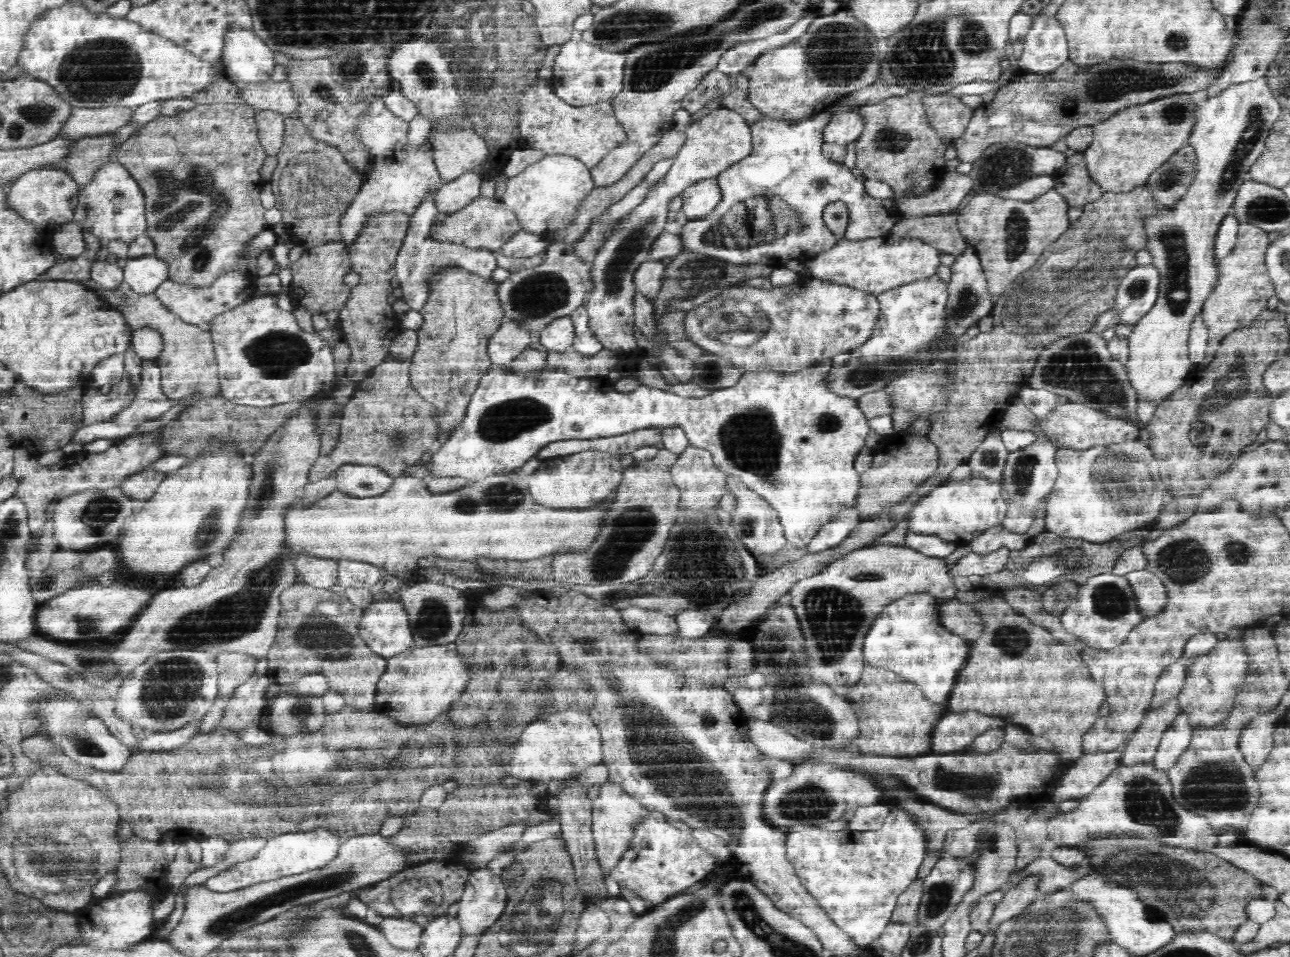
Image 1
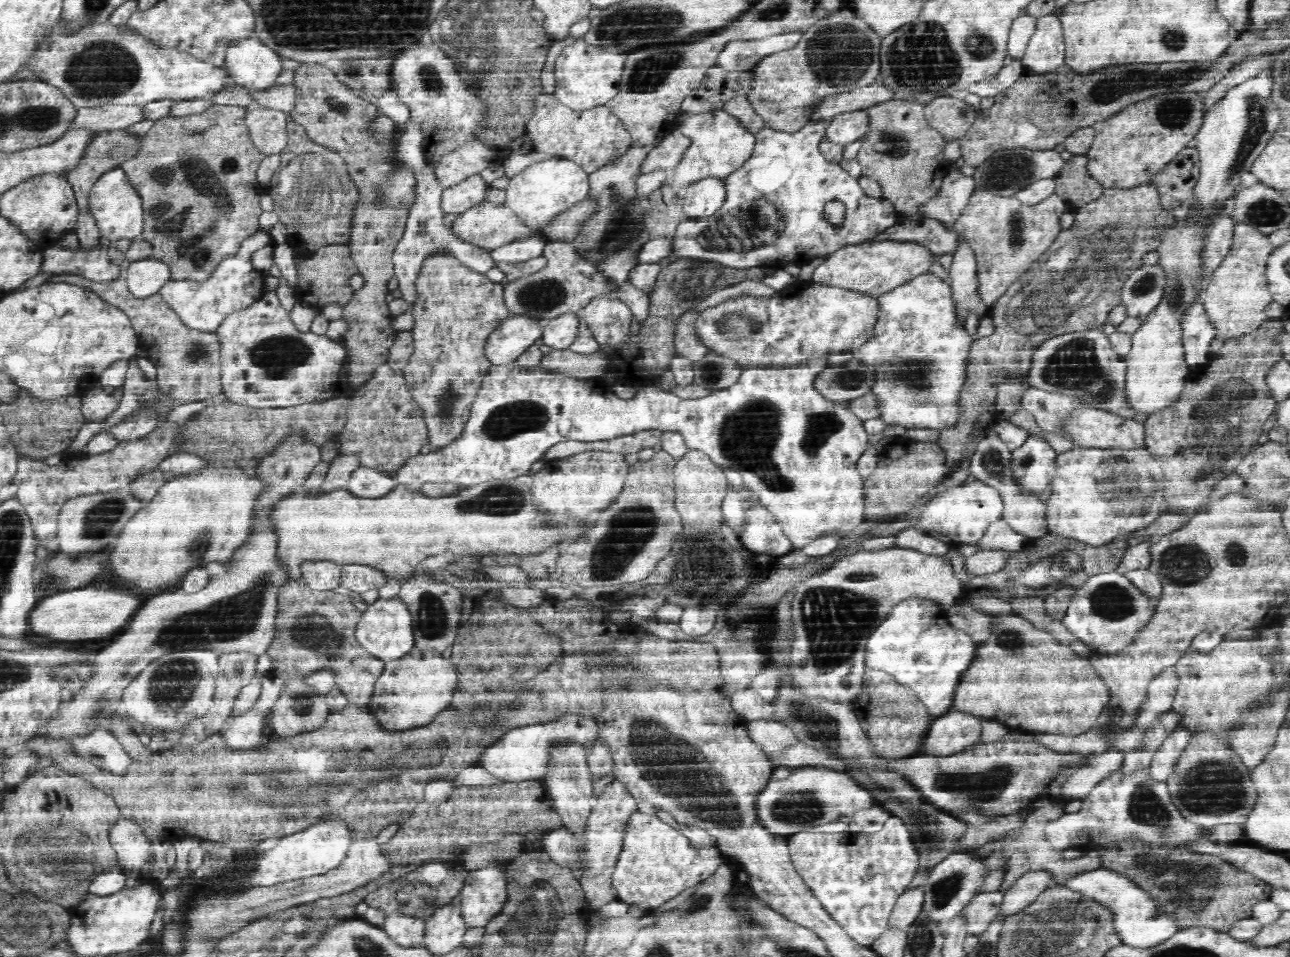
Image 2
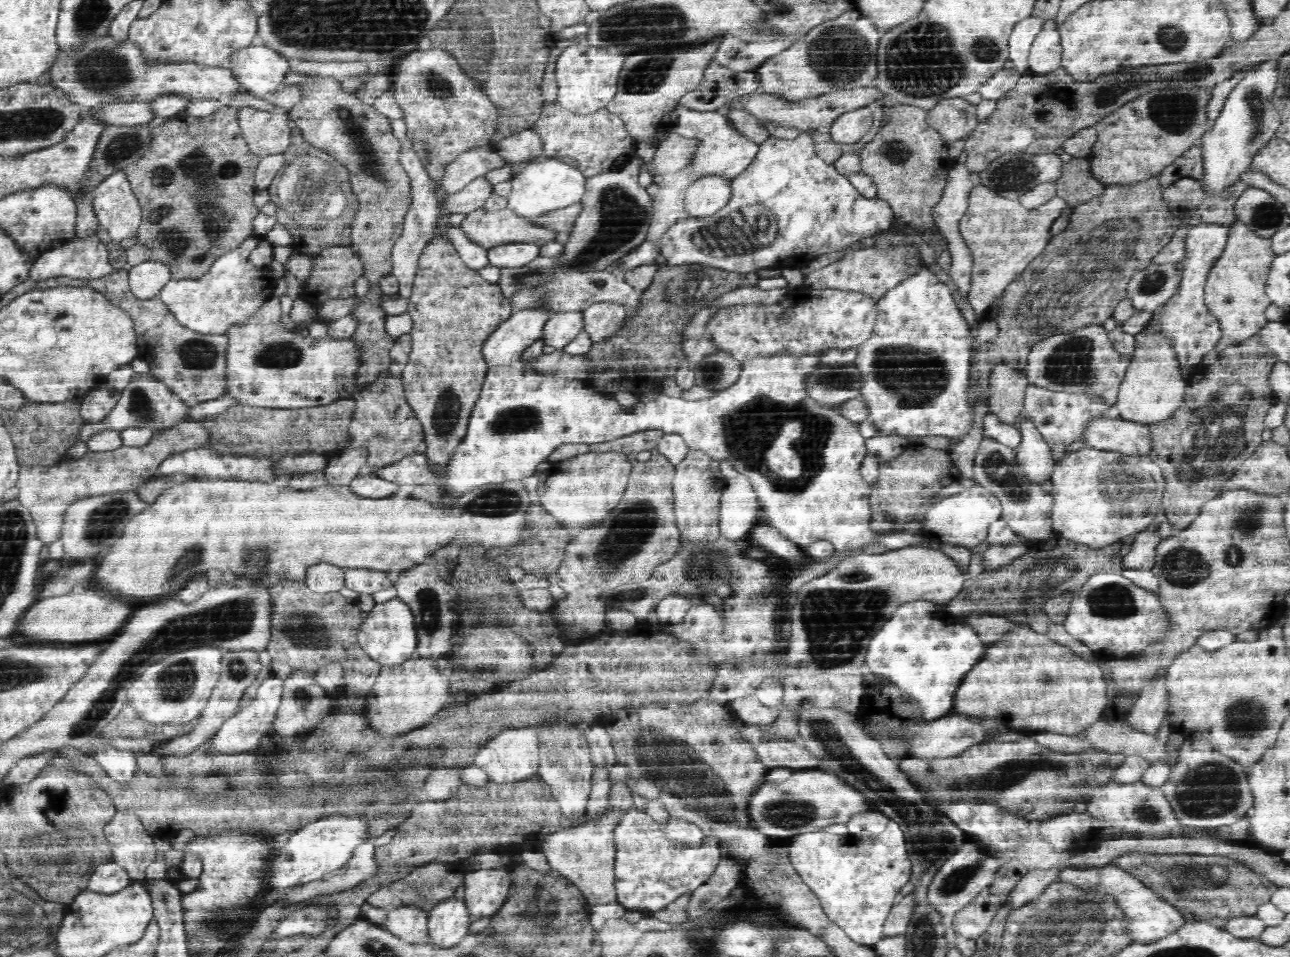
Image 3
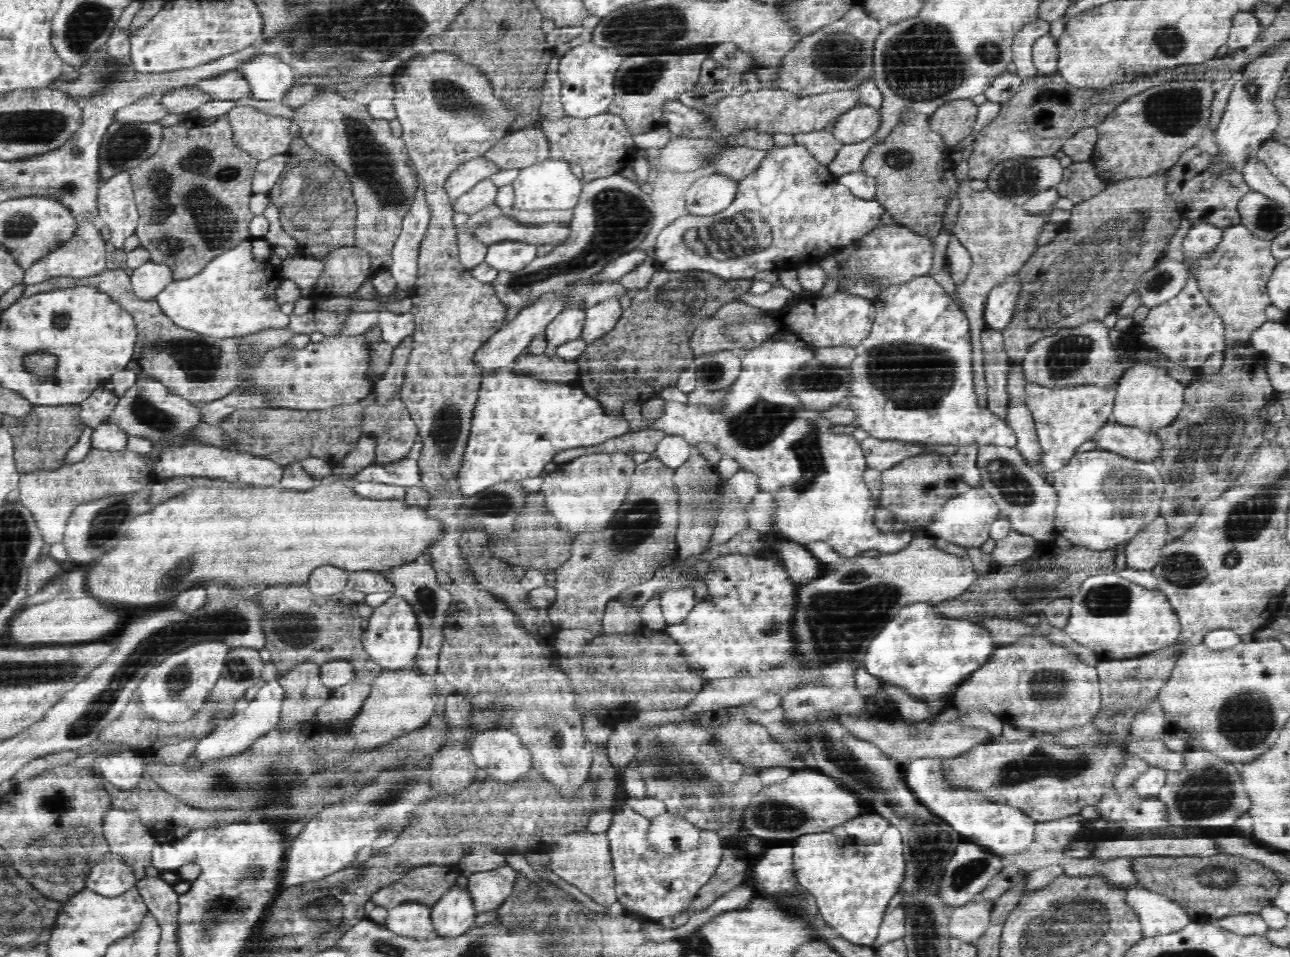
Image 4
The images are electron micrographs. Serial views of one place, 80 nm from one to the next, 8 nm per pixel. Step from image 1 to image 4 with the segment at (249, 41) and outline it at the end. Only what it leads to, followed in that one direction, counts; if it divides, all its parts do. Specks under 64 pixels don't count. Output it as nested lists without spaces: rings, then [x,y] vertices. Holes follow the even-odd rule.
[[[259,49],[246,56],[246,60],[236,66],[236,71],[248,83],[251,96],[264,101],[278,100],[295,84],[297,77],[285,55],[266,54]]]

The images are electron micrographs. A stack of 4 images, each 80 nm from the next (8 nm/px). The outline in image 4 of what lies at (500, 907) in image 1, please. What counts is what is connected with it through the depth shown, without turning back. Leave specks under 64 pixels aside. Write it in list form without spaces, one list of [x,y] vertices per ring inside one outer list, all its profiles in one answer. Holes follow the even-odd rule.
[[[509,866],[494,870],[474,872],[467,876],[467,894],[470,903],[474,905],[477,915],[483,912],[492,912],[500,908],[502,903],[510,896],[516,880],[516,871]]]

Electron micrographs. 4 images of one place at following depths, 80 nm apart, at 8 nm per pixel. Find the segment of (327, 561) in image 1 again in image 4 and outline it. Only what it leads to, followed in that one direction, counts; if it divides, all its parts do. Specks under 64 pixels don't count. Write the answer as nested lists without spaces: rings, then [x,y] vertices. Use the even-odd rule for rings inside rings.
[[[332,564],[316,566],[307,581],[310,590],[320,597],[342,594],[347,589],[347,583],[347,572]]]

